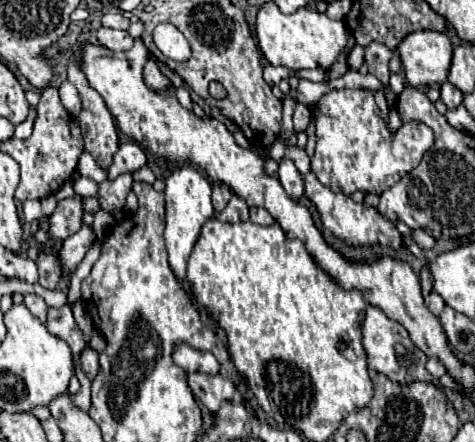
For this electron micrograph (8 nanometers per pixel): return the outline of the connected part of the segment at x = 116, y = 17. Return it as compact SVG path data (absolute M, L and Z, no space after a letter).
M120 12L104 14L102 16L102 26L106 26L106 28L118 28L118 30L128 30L130 20L124 14L120 14Z

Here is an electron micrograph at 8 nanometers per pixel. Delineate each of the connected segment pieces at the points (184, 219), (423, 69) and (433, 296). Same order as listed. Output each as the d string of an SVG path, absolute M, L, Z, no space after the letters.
M184 164L178 170L170 172L170 176L164 182L166 182L166 188L164 188L164 194L166 194L164 240L166 240L166 248L168 248L168 260L170 260L174 274L178 276L178 280L190 292L190 286L186 282L186 262L188 262L188 256L192 252L194 242L200 236L202 224L214 216L214 208L210 202L210 182L200 174L200 170L192 168L190 164Z
M412 32L396 48L410 86L442 84L452 64L452 44L444 32Z
M430 292L430 296L426 298L426 306L428 306L428 310L430 310L434 316L438 316L438 314L442 312L442 308L444 308L444 300L442 300L436 292Z

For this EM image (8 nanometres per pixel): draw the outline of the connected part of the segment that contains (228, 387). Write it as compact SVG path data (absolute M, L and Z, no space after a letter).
M188 374L188 386L192 388L194 396L198 396L200 402L212 414L216 414L224 402L230 402L234 398L234 392L236 392L234 382L222 378L220 374L216 374L216 376Z

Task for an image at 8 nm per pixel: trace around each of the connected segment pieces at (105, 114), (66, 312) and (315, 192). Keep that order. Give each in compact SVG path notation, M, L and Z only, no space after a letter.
M72 54L68 58L68 80L78 88L82 98L82 112L78 114L76 122L82 128L84 148L94 156L94 160L102 168L108 168L112 164L114 152L118 150L116 126L102 96L88 84L80 68L78 54Z
M64 304L62 308L50 308L48 310L48 320L46 320L46 328L50 334L62 338L74 356L82 354L86 350L86 340L84 334L80 332L74 316L72 316L72 308L68 304Z
M312 172L304 176L304 194L306 194L306 198L316 206L324 228L328 228L328 230L330 230L338 240L342 240L344 244L348 244L348 246L374 246L374 244L380 244L380 246L392 248L394 252L406 248L406 240L404 240L404 236L398 232L396 224L394 224L390 218L386 218L384 214L380 214L378 208L366 206L366 204L362 204L362 202L354 202L354 200L352 200L350 196L346 196L346 194L332 192L330 188L322 186Z

